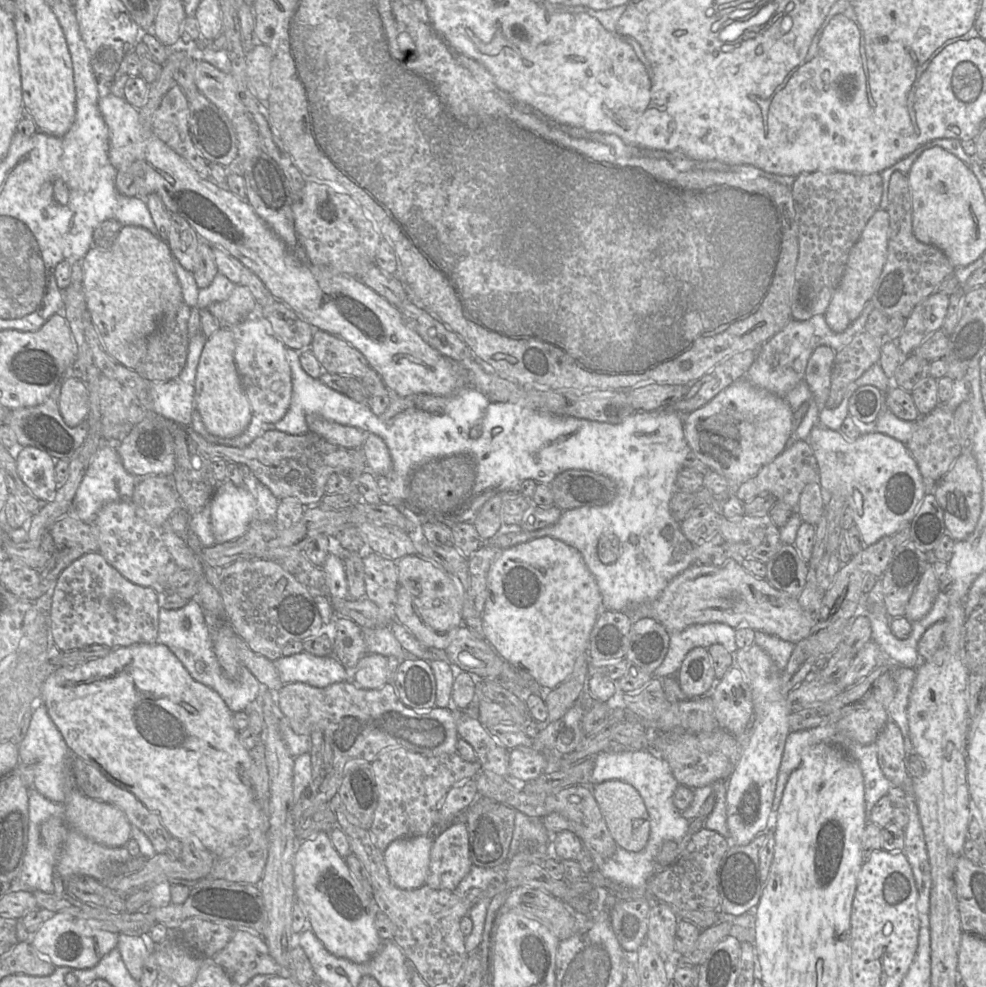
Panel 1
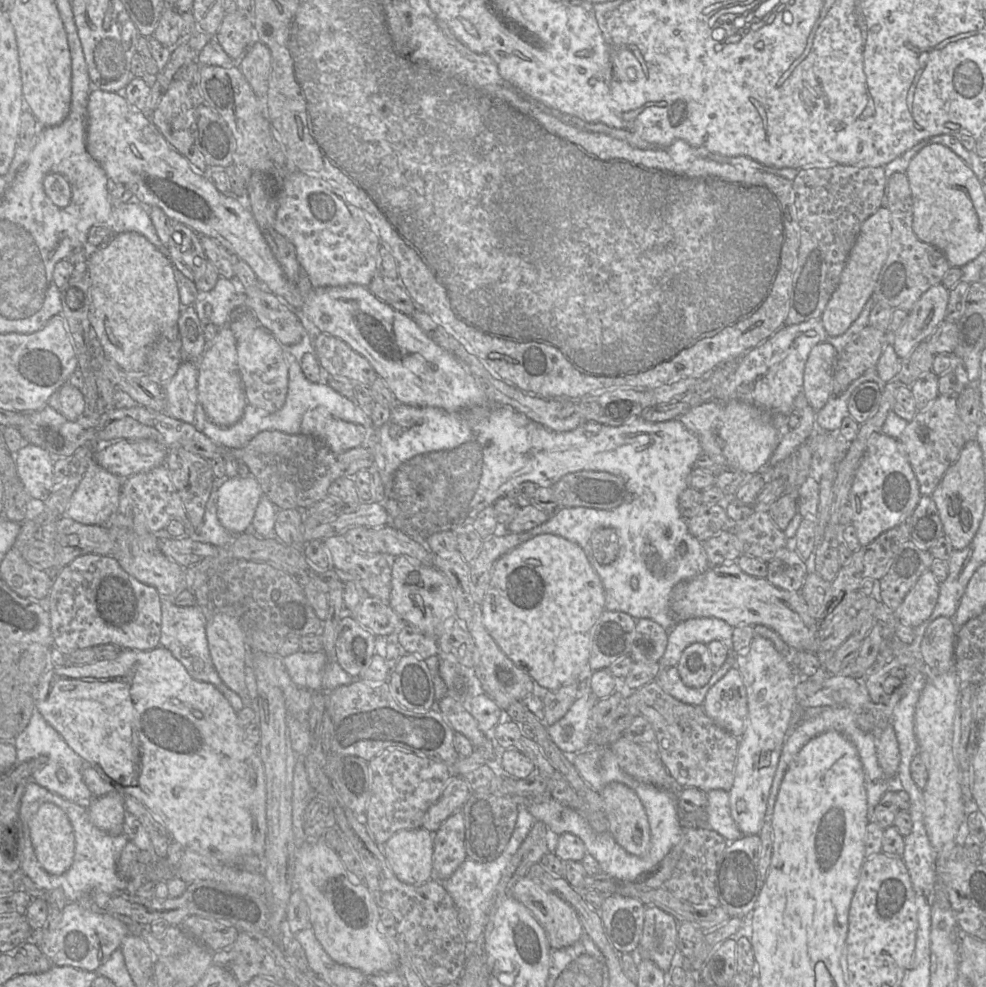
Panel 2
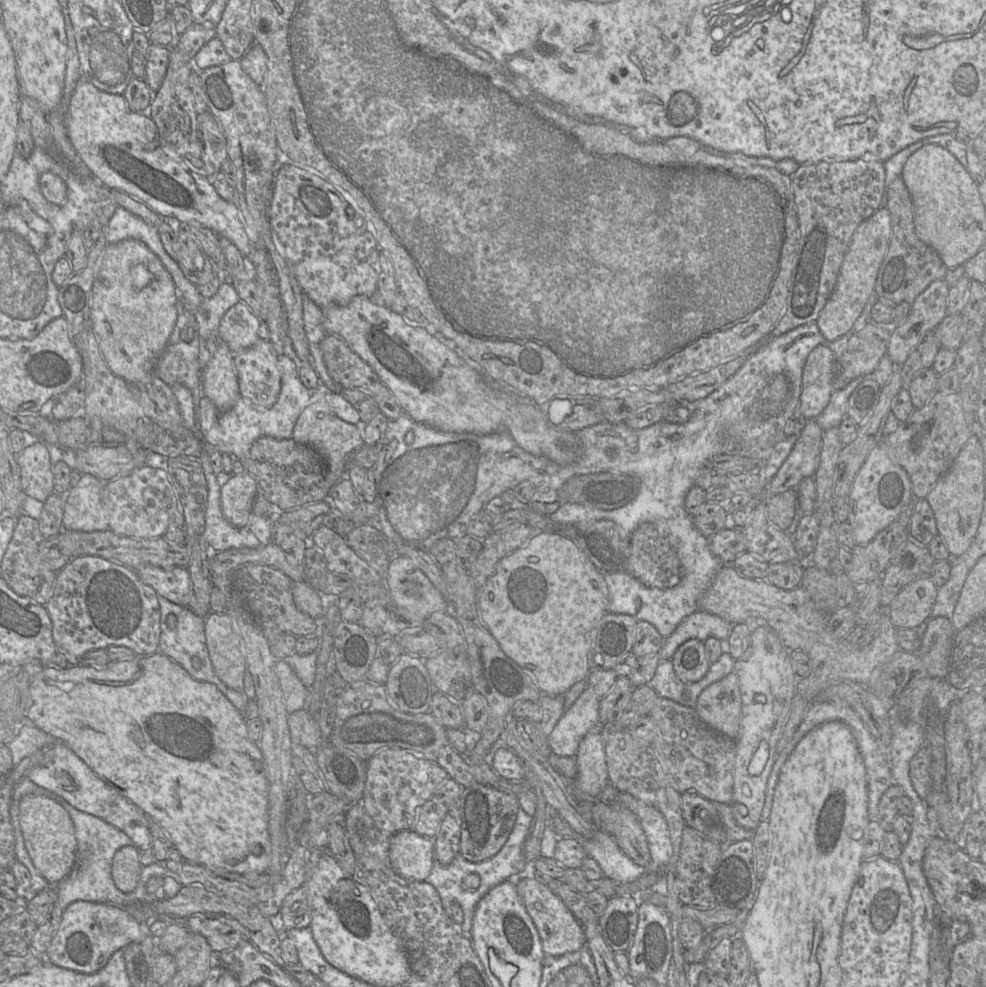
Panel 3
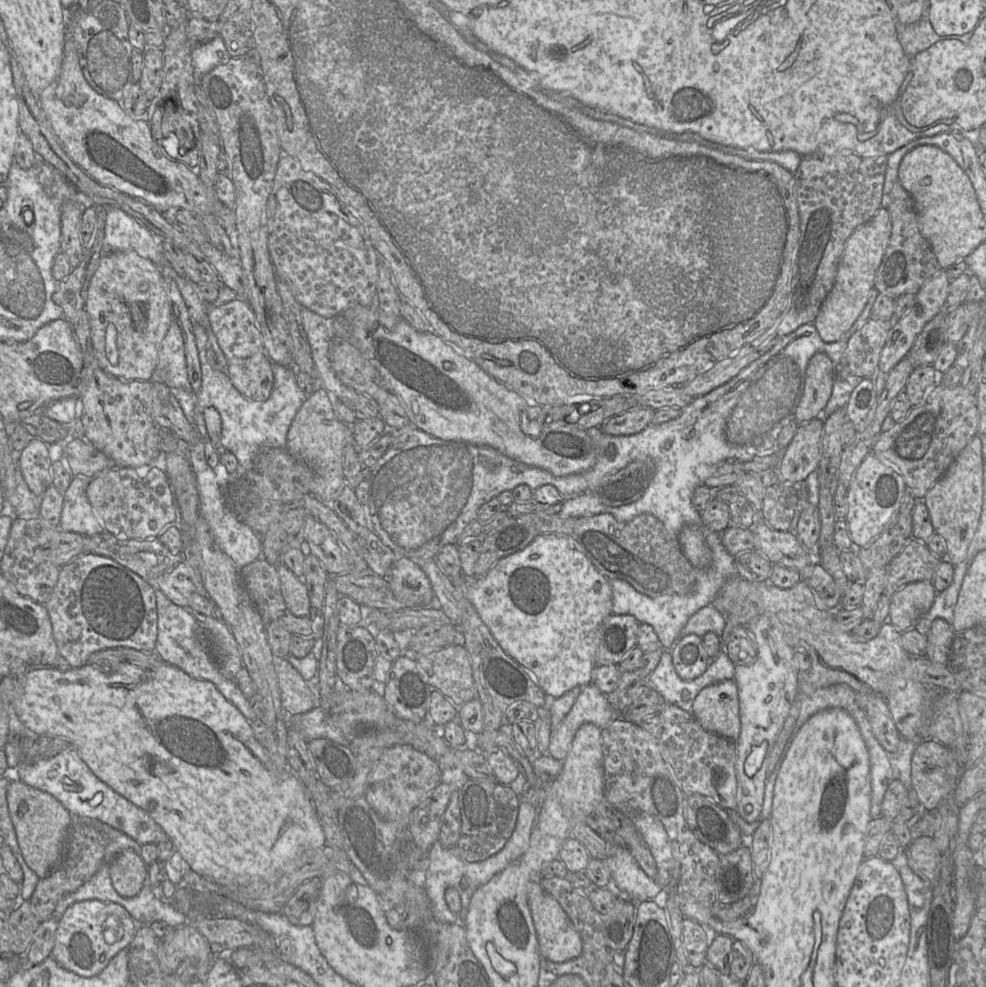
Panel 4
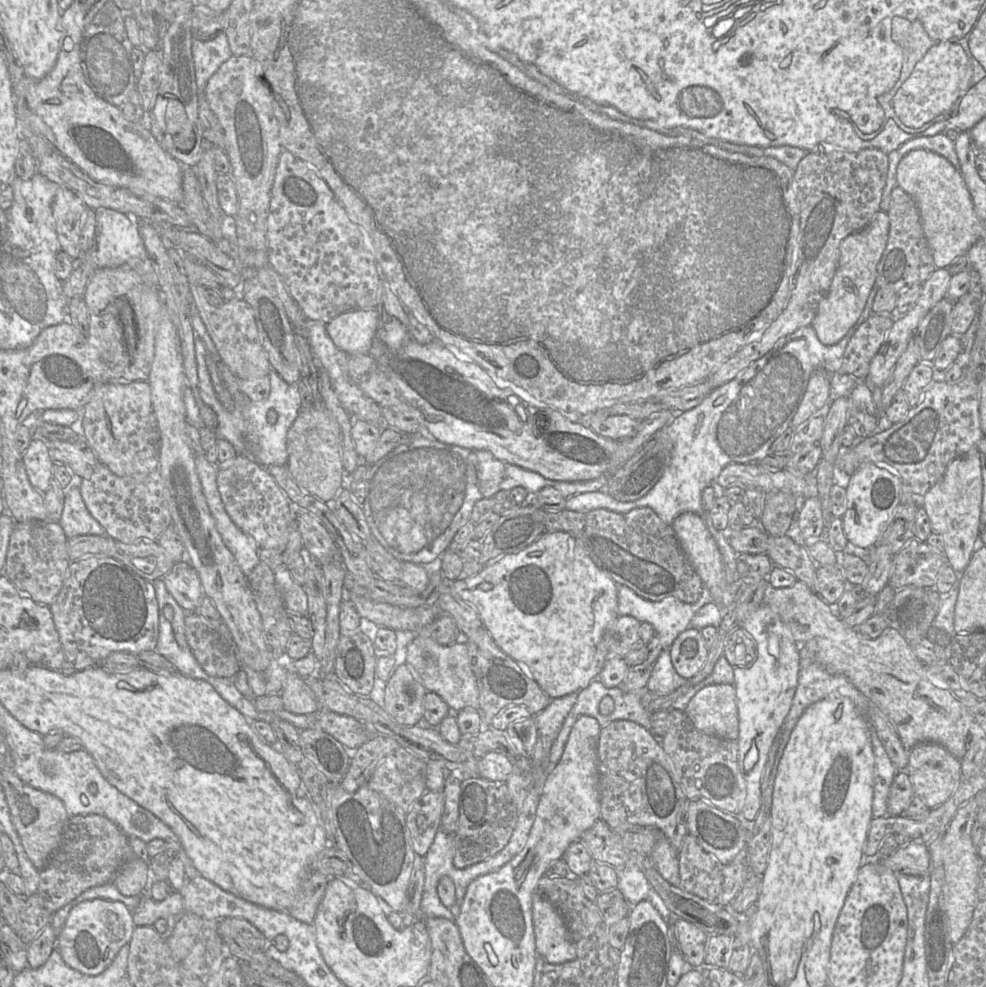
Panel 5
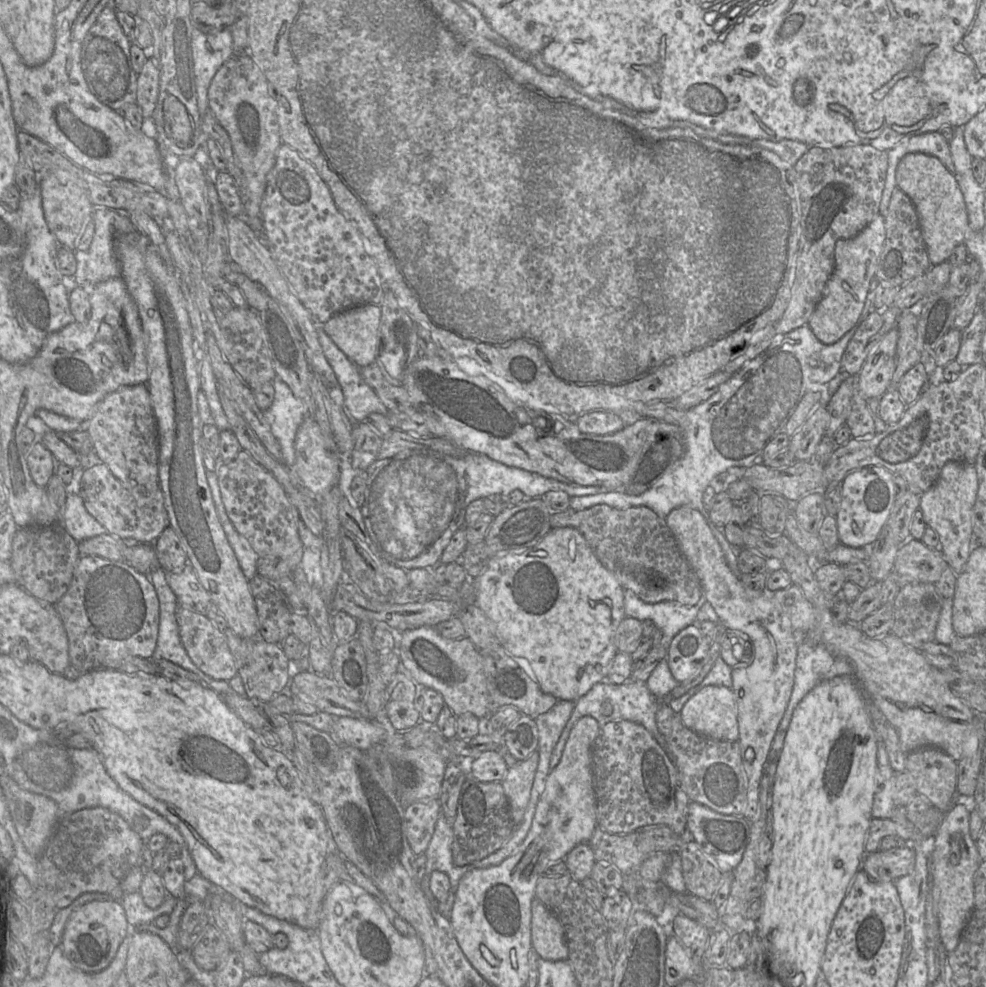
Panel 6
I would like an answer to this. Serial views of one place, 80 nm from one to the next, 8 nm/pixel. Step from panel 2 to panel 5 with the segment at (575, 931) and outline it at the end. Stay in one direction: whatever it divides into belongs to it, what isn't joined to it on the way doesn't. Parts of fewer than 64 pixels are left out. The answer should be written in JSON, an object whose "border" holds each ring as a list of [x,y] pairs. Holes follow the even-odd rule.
{"border":[[[538,890],[532,897],[536,952],[550,964],[576,959],[577,950],[557,908]]]}

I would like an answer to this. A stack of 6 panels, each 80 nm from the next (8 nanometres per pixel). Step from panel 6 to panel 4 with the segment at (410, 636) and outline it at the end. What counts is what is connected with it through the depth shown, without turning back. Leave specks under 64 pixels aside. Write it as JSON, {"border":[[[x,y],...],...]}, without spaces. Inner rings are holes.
{"border":[[[453,644],[430,654],[413,657],[426,672],[429,684],[456,707],[477,697],[470,657],[463,645]]]}

